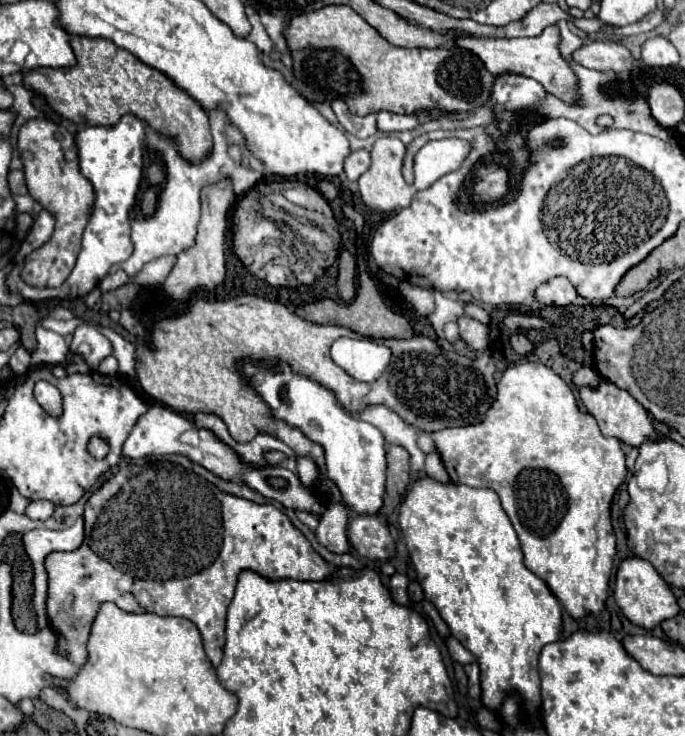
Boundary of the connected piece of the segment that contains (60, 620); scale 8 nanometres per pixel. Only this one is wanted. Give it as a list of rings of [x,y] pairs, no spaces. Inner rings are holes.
[[[155,462],[143,470],[121,468],[99,490],[95,490],[85,504],[85,542],[71,552],[51,552],[45,558],[49,576],[47,618],[55,634],[55,650],[81,666],[87,660],[85,642],[91,620],[101,602],[115,602],[127,612],[141,612],[137,602],[139,592],[149,592],[155,600],[151,610],[159,616],[189,618],[201,632],[205,652],[213,666],[221,662],[225,646],[225,614],[233,600],[233,590],[241,570],[249,568],[269,580],[325,580],[331,576],[329,566],[307,542],[307,538],[291,524],[291,520],[273,504],[255,504],[251,500],[221,492],[215,484],[187,472],[179,464]]]

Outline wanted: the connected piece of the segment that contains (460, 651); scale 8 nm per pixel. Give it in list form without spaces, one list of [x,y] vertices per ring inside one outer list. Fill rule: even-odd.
[[[449,638],[449,640],[447,640],[447,646],[449,646],[451,658],[457,660],[459,664],[471,664],[471,662],[475,662],[475,656],[473,656],[465,646],[461,646],[455,638]]]

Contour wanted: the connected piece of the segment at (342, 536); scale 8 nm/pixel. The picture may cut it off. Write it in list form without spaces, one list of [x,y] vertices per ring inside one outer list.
[[[331,504],[327,508],[327,512],[323,512],[323,516],[321,516],[315,536],[331,552],[343,554],[349,550],[345,528],[347,528],[347,512],[345,512],[343,504]]]

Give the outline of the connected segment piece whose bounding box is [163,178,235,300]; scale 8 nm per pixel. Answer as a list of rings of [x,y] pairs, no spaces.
[[[231,178],[217,180],[215,184],[203,186],[201,190],[201,222],[197,226],[197,236],[193,246],[183,250],[177,256],[177,262],[165,280],[163,288],[169,296],[175,300],[187,300],[189,292],[203,286],[203,288],[215,288],[223,282],[225,278],[225,256],[223,256],[223,246],[225,246],[225,228],[227,228],[227,210],[233,202],[233,182]]]

